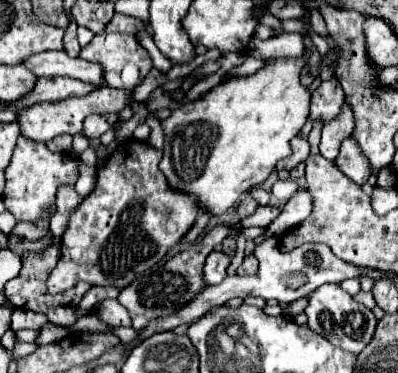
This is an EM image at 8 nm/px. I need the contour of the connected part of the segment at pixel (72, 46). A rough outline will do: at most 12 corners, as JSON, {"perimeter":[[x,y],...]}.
{"perimeter":[[71,18],[63,39],[70,57],[79,56],[78,24]]}

